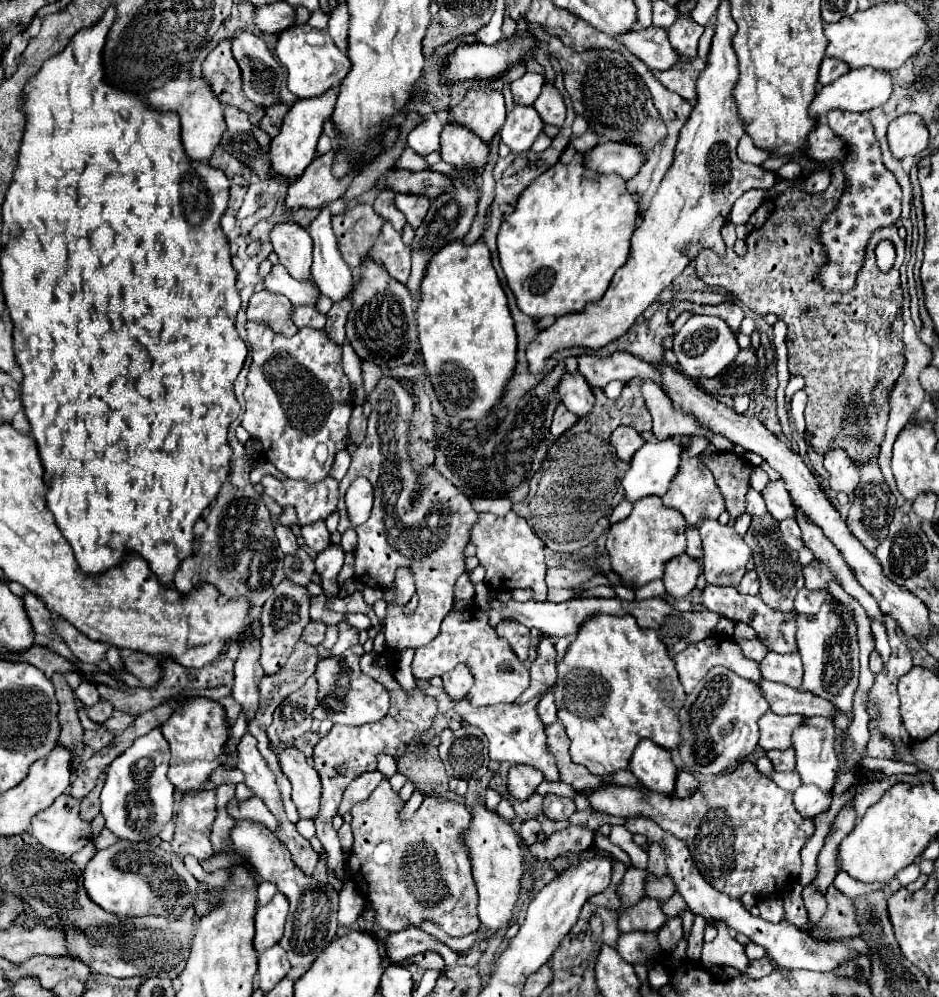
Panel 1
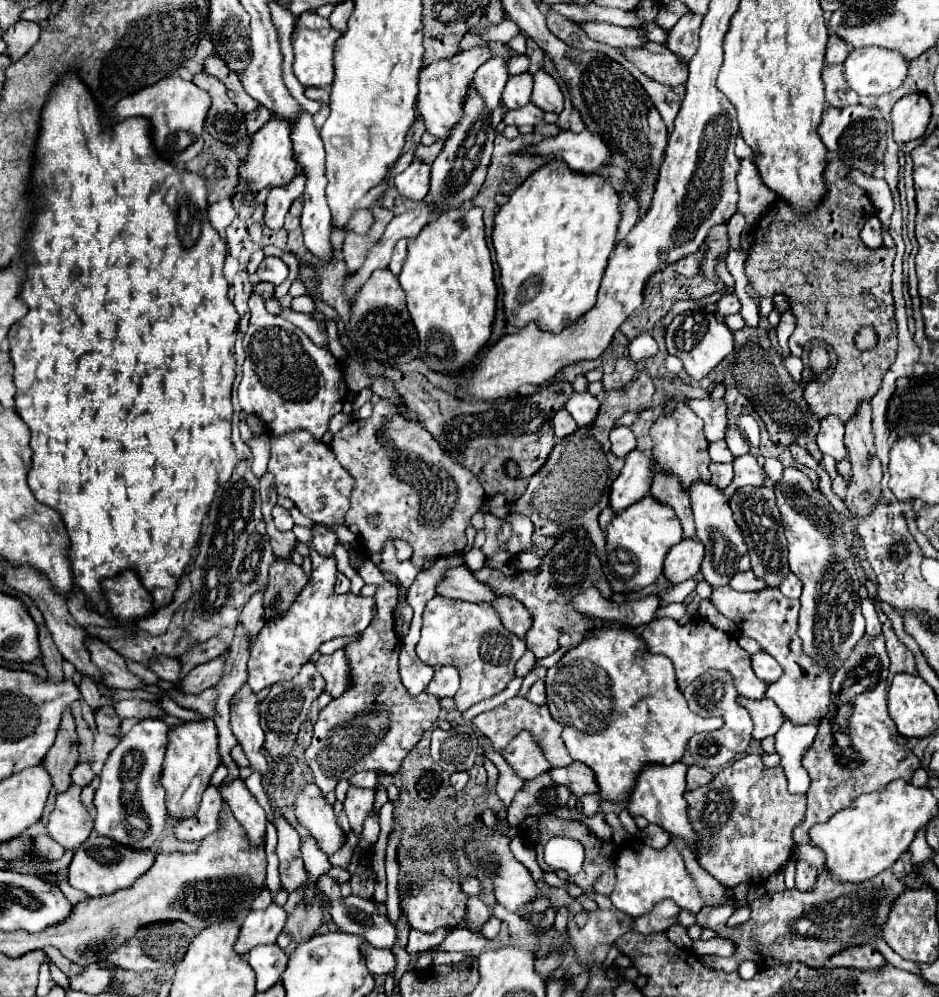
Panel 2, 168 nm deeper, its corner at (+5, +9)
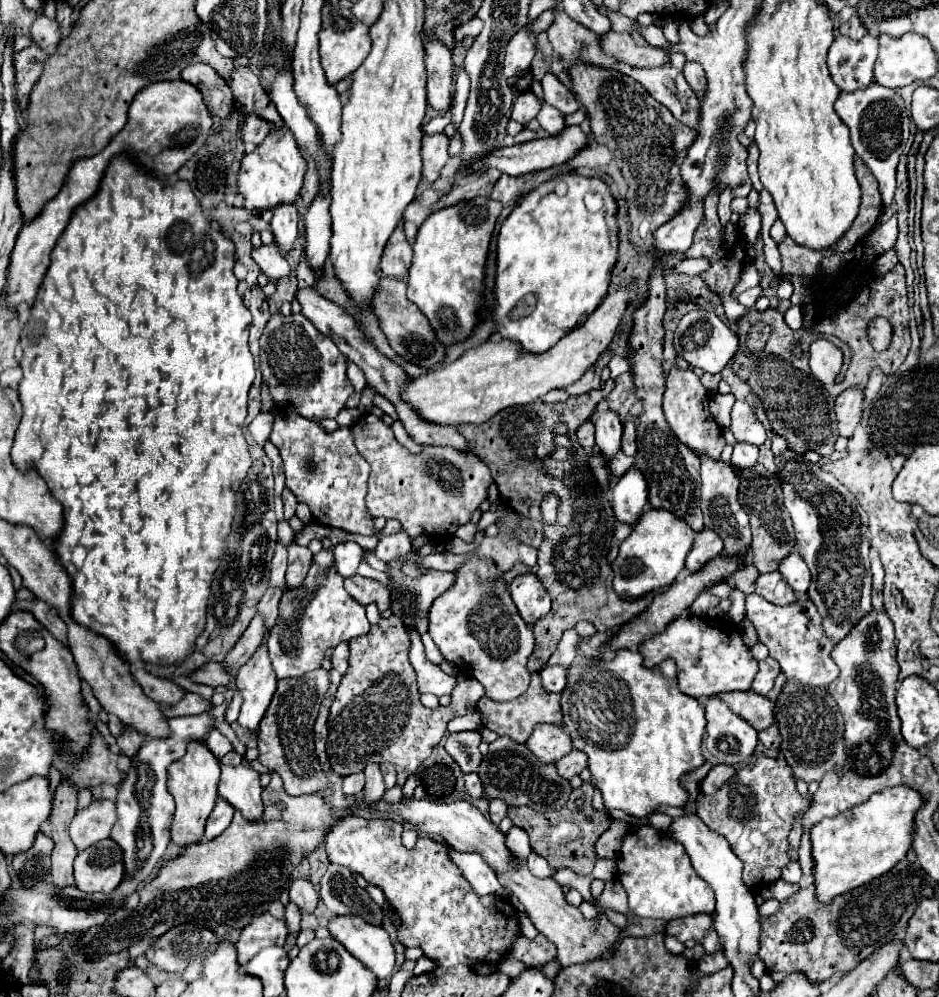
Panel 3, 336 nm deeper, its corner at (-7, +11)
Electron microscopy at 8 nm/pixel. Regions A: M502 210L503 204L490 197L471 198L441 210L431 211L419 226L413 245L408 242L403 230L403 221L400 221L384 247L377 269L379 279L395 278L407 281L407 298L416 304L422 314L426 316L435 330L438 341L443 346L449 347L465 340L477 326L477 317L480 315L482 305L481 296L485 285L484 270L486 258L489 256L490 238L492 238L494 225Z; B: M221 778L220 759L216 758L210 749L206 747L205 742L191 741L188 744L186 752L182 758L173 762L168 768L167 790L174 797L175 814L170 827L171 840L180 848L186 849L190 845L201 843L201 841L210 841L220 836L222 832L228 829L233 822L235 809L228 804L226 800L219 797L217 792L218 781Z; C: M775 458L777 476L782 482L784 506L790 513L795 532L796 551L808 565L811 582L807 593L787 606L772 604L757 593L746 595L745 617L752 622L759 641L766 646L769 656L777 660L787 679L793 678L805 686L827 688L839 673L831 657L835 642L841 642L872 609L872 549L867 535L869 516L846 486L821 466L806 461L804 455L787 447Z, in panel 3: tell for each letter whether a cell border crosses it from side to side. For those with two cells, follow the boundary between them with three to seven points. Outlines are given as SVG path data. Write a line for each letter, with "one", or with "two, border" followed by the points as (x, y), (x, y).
A: two, border (412, 245), (412, 258), (407, 280)
B: two, border (219, 797), (215, 801), (204, 824), (204, 839)
C: two, border (805, 594), (822, 619), (822, 630), (834, 643)

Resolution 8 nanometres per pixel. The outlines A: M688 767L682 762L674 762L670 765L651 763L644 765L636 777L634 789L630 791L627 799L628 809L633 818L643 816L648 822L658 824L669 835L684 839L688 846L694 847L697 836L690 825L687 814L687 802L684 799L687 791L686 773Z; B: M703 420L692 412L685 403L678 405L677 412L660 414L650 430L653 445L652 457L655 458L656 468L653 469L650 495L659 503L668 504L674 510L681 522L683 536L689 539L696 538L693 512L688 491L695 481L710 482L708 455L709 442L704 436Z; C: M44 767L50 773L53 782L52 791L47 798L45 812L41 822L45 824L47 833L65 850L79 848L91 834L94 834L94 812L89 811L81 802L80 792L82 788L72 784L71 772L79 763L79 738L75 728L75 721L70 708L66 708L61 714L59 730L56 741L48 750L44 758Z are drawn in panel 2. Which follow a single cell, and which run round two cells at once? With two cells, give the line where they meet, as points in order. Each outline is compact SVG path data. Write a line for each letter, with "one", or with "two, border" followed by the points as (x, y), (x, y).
A: one
B: two, border (656, 468), (671, 475), (686, 490)
C: two, border (71, 783), (56, 797), (46, 817), (46, 823)

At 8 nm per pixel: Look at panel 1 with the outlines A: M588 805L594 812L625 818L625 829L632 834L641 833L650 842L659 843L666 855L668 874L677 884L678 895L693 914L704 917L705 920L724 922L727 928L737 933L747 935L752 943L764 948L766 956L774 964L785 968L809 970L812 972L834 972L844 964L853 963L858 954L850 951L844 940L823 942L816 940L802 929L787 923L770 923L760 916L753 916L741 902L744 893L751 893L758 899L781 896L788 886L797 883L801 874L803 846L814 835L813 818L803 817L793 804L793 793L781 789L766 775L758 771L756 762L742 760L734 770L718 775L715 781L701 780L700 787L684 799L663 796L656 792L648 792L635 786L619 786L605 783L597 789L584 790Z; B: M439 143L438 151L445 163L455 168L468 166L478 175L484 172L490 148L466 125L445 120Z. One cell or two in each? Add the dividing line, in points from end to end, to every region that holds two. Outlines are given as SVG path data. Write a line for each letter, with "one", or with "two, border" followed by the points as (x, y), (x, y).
A: two, border (626, 820), (638, 816), (652, 819), (680, 838), (706, 882), (729, 896), (740, 898)
B: one

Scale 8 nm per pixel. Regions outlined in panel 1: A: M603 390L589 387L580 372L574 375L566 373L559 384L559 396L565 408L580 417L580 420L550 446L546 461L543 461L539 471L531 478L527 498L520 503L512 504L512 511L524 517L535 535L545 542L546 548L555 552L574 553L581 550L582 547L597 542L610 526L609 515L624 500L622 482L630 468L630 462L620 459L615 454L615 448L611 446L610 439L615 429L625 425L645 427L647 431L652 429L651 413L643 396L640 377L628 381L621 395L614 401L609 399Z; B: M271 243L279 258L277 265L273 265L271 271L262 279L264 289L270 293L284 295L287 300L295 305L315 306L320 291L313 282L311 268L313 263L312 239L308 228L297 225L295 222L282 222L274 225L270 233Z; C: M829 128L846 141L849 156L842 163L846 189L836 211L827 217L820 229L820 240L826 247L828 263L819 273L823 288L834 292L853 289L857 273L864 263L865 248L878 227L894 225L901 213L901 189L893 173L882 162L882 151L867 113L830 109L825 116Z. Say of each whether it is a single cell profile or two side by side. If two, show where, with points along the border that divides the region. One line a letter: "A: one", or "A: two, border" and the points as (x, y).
A: two, border (592, 388), (594, 406), (590, 412), (580, 418)
B: two, border (278, 264), (295, 278), (312, 281)
C: one

